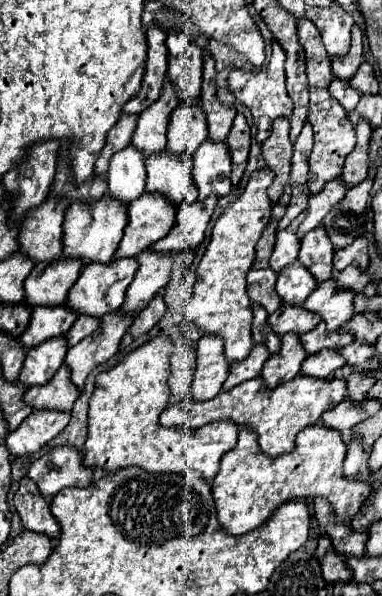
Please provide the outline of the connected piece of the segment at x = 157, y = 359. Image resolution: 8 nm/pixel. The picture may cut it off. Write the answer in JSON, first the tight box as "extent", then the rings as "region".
{"extent":[84,336,238,480],"region":[[[156,336],[148,340],[146,344],[132,350],[128,356],[124,356],[114,368],[104,370],[96,376],[96,390],[90,400],[90,412],[88,412],[88,440],[84,444],[84,464],[90,468],[102,468],[106,472],[116,472],[124,466],[140,466],[148,472],[190,472],[198,470],[204,474],[206,480],[212,480],[218,472],[222,456],[232,450],[232,446],[238,440],[236,424],[230,420],[218,420],[214,424],[200,426],[196,430],[190,428],[164,428],[160,426],[158,418],[162,410],[168,406],[170,388],[168,388],[168,376],[170,376],[170,356],[174,350],[174,342],[168,336]]]}

